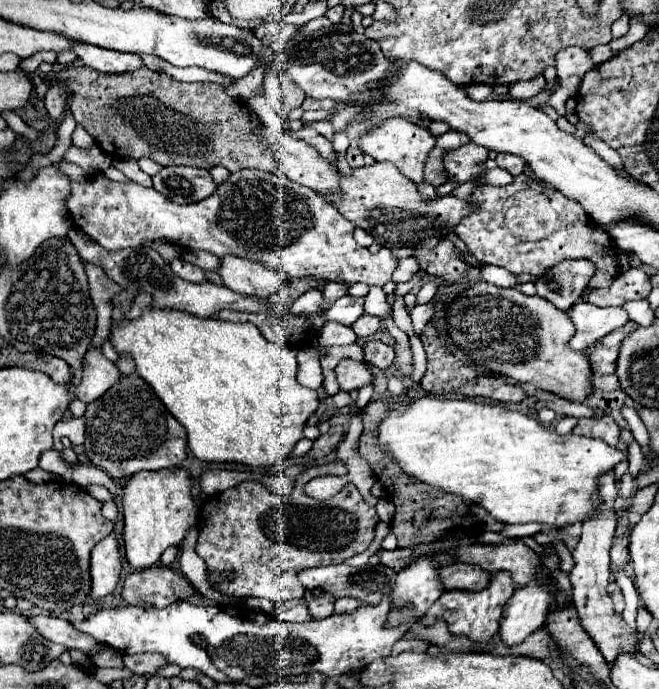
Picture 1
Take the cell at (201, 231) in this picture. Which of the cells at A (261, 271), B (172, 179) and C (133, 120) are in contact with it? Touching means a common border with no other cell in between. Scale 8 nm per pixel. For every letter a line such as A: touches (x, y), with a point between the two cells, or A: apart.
A: touches (258, 263)
B: touches (181, 203)
C: touches (255, 168)

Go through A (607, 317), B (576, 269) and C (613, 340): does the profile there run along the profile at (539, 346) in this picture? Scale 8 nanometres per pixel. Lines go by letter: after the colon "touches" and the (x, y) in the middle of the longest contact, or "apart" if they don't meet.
A: touches (572, 334)
B: touches (550, 302)
C: touches (589, 362)

